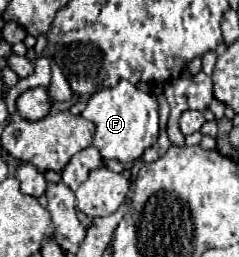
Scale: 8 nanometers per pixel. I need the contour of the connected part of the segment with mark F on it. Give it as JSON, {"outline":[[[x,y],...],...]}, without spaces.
{"outline":[[[119,81],[119,85],[113,89],[103,89],[93,93],[81,115],[95,123],[93,147],[97,147],[97,151],[105,159],[117,159],[121,163],[129,163],[139,159],[145,149],[157,143],[159,135],[157,99],[149,93],[143,93],[129,81]]]}

